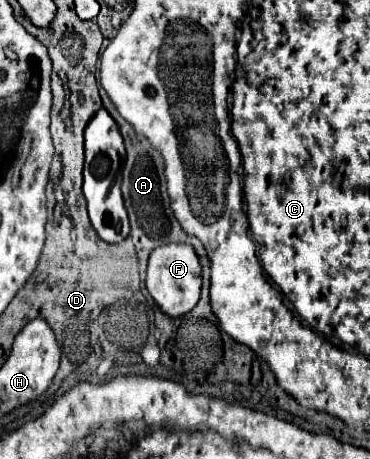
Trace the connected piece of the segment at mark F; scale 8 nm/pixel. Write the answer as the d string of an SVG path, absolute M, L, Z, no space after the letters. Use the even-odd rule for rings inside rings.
M171 243L167 247L157 247L151 253L147 267L147 291L165 315L181 317L189 313L199 303L201 293L201 263L195 249L187 243Z

